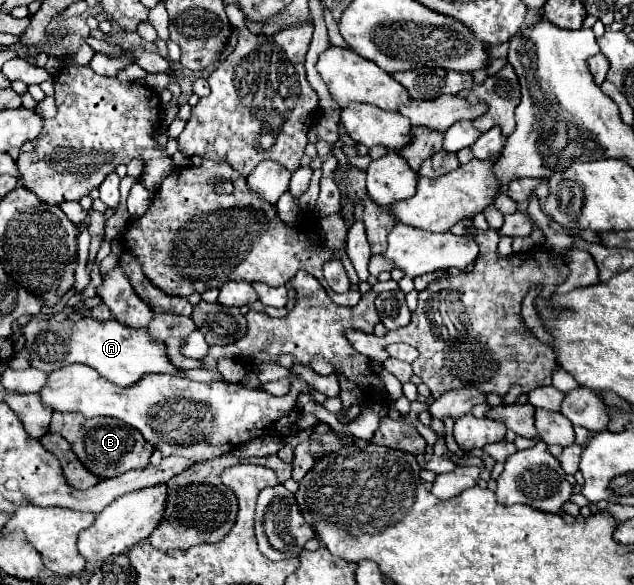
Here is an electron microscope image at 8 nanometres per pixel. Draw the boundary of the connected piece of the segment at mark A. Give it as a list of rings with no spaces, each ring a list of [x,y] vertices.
[[[33,317],[27,325],[21,327],[25,339],[25,349],[31,355],[29,365],[51,373],[71,363],[83,363],[97,369],[105,379],[119,387],[129,387],[137,383],[145,373],[169,373],[179,375],[179,369],[173,367],[165,355],[165,345],[153,341],[147,329],[129,329],[117,321],[95,321],[83,317],[79,321],[53,321],[45,317]]]

